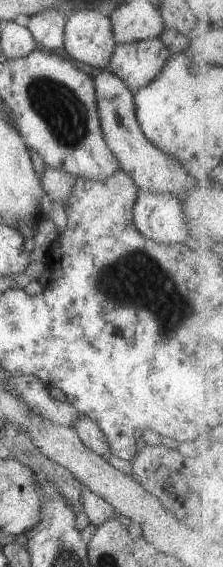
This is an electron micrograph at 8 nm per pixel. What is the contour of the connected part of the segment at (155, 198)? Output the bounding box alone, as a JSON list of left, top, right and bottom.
[132,190,190,243]

